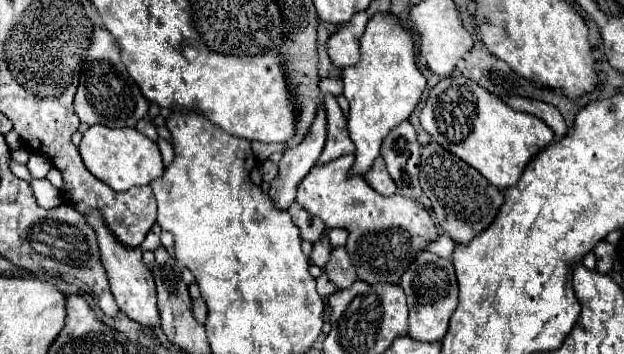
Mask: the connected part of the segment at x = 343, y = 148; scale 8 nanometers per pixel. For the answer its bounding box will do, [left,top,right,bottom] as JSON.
[316,95,356,165]

